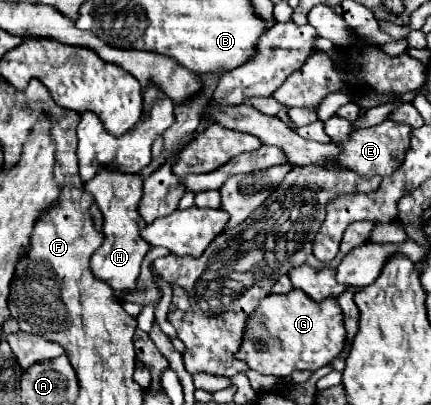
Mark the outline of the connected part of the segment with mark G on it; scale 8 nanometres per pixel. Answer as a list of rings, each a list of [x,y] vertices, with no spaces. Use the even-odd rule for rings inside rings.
[[[291,290],[287,294],[269,294],[261,300],[253,316],[257,316],[255,322],[261,323],[249,325],[247,322],[247,330],[243,332],[243,342],[235,358],[245,358],[249,368],[257,370],[259,374],[287,378],[295,370],[315,372],[317,368],[327,366],[345,346],[347,334],[341,308],[335,298],[315,302],[305,296],[305,292],[297,290]]]

